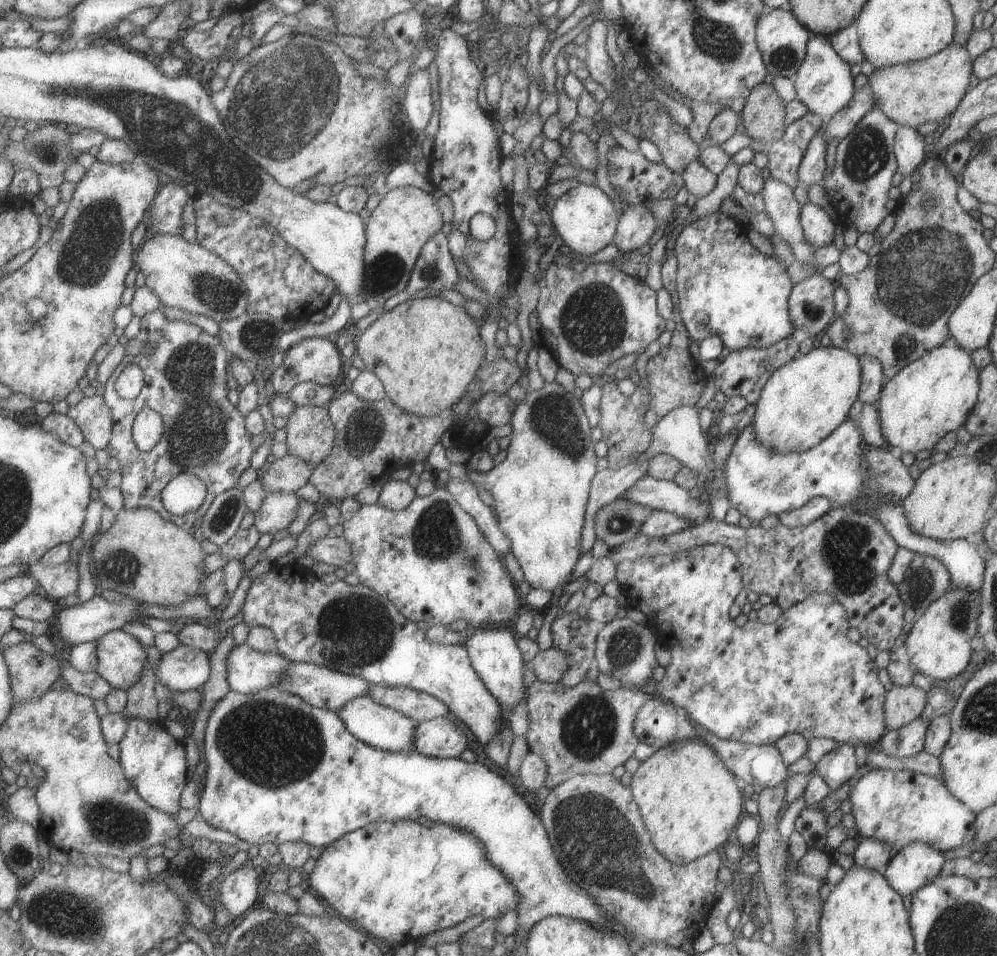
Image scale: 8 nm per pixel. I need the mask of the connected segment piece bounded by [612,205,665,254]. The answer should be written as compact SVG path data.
M629 205L618 215L616 231L612 242L617 247L617 250L623 252L623 254L637 250L637 248L648 242L647 240L651 238L653 231L658 225L665 228L665 225L661 225L661 222L659 222L651 212L649 212L649 208L647 208L646 205Z

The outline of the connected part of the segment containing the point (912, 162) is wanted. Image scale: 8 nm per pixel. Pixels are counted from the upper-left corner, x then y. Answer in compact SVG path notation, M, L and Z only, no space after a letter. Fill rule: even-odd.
M899 125L894 134L893 152L896 170L902 176L911 175L928 157L923 151L923 135L907 125Z

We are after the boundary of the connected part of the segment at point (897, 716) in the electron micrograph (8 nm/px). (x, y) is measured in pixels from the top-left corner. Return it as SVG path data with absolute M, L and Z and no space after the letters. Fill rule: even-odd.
M893 685L884 696L885 727L898 729L919 717L925 706L925 693L913 685Z

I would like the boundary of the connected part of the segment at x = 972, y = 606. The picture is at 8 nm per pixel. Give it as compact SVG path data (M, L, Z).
M955 586L928 604L924 614L912 624L904 643L909 662L917 673L930 680L947 680L963 672L973 651L969 640L977 630L979 607L979 593L957 589Z

